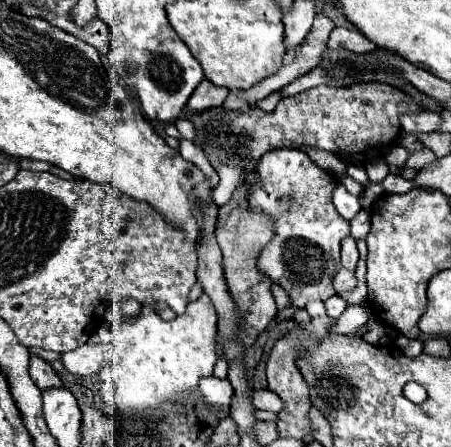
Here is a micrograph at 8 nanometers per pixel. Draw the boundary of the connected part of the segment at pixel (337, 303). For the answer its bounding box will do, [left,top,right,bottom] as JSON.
[325,295,347,319]

